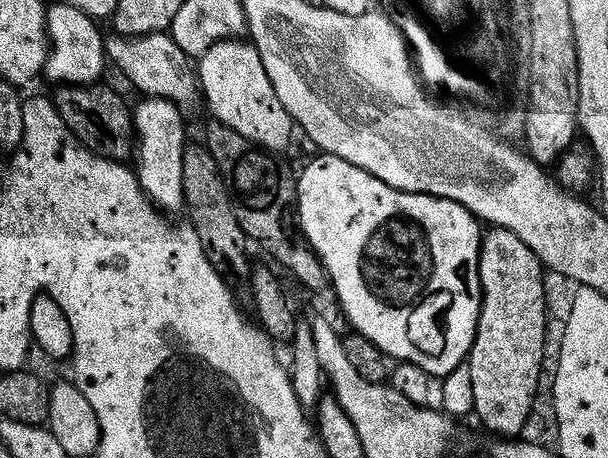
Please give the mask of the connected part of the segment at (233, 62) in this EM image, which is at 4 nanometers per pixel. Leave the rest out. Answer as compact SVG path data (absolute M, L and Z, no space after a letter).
M241 38L223 39L202 53L199 63L195 68L199 92L213 111L212 119L239 130L239 134L264 148L283 150L287 146L294 122L283 110L283 102L279 102L253 43Z

